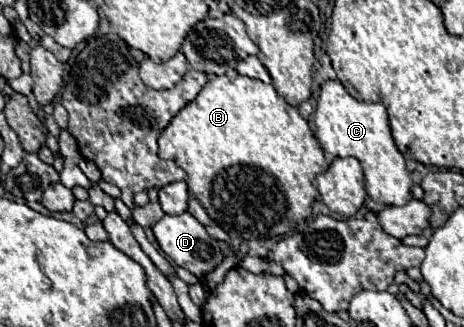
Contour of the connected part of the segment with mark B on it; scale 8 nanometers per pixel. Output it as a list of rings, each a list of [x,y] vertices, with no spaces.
[[[227,75],[221,77],[211,77],[207,81],[207,85],[199,91],[199,95],[187,103],[175,117],[173,121],[167,125],[167,129],[161,133],[159,137],[159,157],[161,159],[171,159],[175,161],[185,173],[187,173],[187,187],[189,191],[201,201],[201,205],[205,207],[205,211],[209,213],[209,217],[221,225],[227,233],[237,233],[241,239],[249,241],[249,239],[269,239],[269,237],[277,237],[277,235],[285,235],[289,233],[299,221],[311,217],[311,205],[317,199],[317,189],[315,189],[315,177],[319,173],[323,173],[329,165],[325,161],[323,149],[319,145],[319,141],[315,139],[311,127],[307,125],[307,121],[297,113],[297,109],[293,105],[289,105],[283,97],[277,95],[277,91],[273,89],[273,85],[267,85],[259,79],[251,79],[251,77],[241,77],[237,75],[235,79],[229,79]]]

